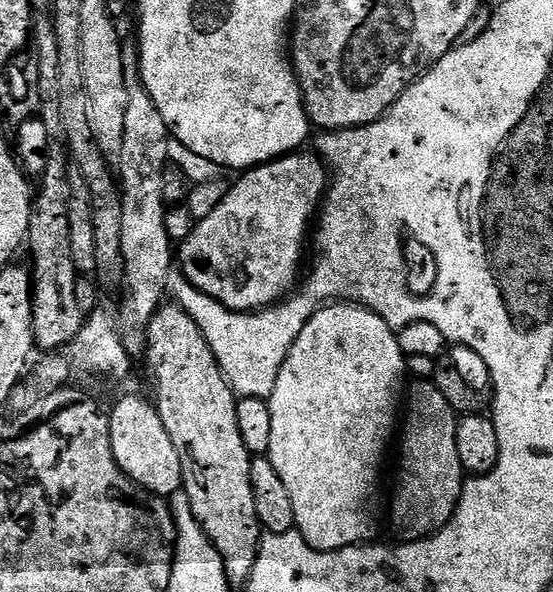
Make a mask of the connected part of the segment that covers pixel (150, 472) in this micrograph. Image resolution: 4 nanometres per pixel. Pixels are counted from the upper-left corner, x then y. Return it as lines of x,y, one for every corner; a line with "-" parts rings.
123,395
115,403
115,408
109,411
109,441
113,445
113,457
117,465
139,487
144,487
149,493
170,497
178,493
183,485
183,470
181,457
177,457
177,445
173,445
169,433
161,422
159,410
150,398
142,399
139,395

